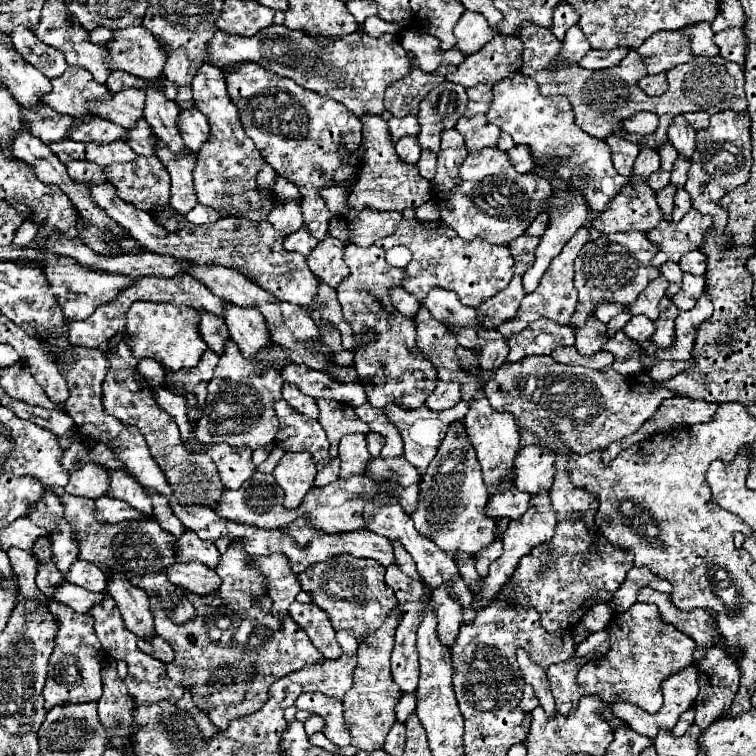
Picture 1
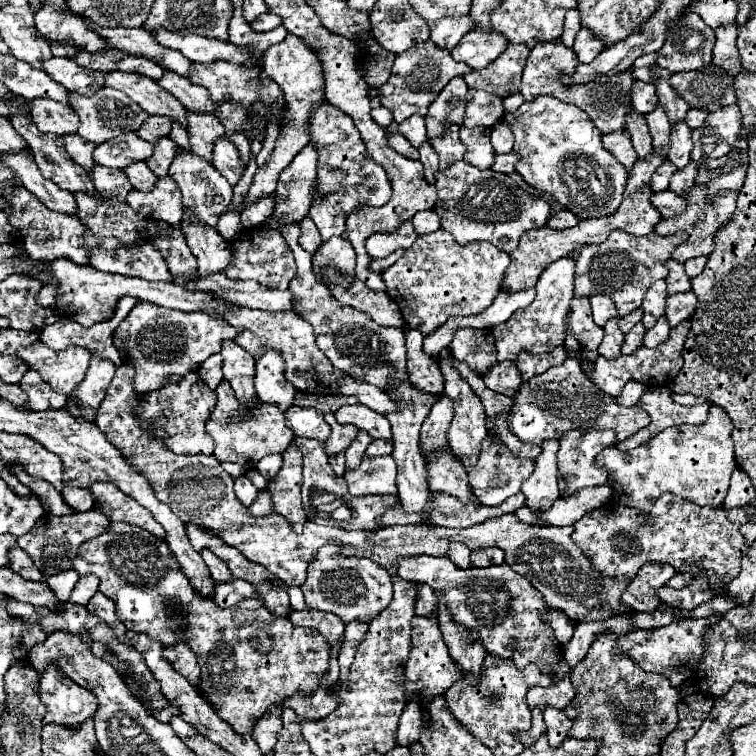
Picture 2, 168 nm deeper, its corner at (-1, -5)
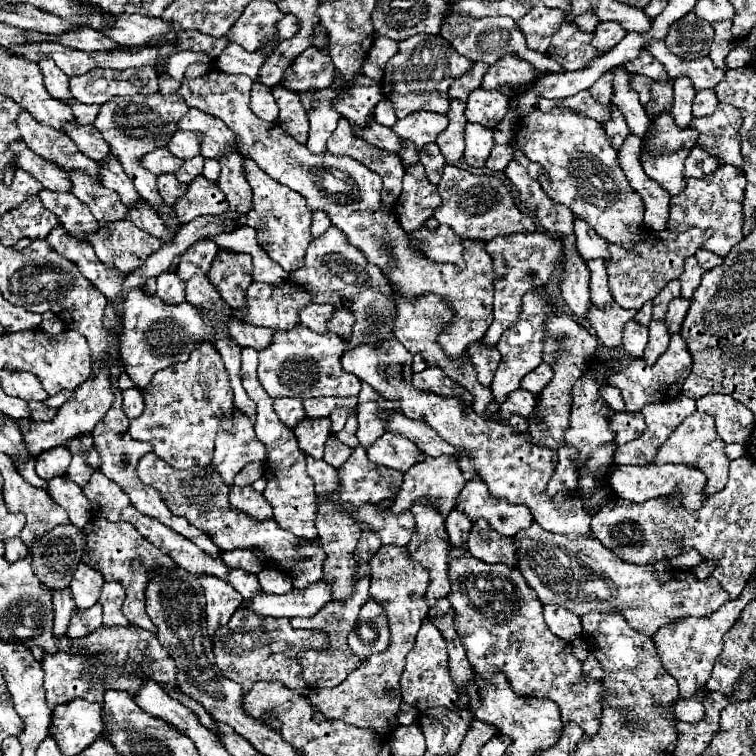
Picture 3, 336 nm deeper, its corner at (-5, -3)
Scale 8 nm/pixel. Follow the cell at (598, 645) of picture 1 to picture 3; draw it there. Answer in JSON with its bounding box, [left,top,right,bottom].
[652,583,754,697]

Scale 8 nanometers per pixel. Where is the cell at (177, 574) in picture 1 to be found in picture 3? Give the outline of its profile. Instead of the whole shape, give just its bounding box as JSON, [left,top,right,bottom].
[242,581,330,617]

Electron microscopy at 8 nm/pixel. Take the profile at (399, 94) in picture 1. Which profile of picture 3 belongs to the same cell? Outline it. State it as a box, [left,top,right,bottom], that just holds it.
[382,35,472,119]

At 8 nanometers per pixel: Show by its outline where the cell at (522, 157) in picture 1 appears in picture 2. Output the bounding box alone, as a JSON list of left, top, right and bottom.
[490,151,518,173]

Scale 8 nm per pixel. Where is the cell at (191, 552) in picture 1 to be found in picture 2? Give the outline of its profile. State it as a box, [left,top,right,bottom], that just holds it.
[202,551,232,583]

